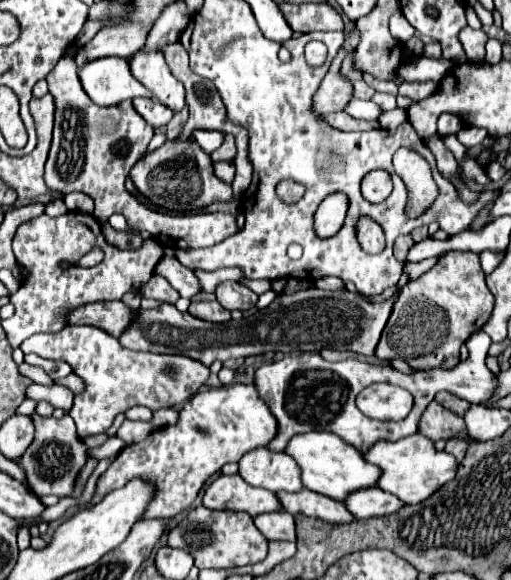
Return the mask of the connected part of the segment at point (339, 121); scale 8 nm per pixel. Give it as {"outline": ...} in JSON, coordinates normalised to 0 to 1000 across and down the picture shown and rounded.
{"outline":[[[650,193],[650,197],[634,197],[634,207],[650,217],[661,221],[665,226],[724,226],[742,222],[744,216],[738,207],[697,207],[689,200],[681,200],[677,193]]]}

